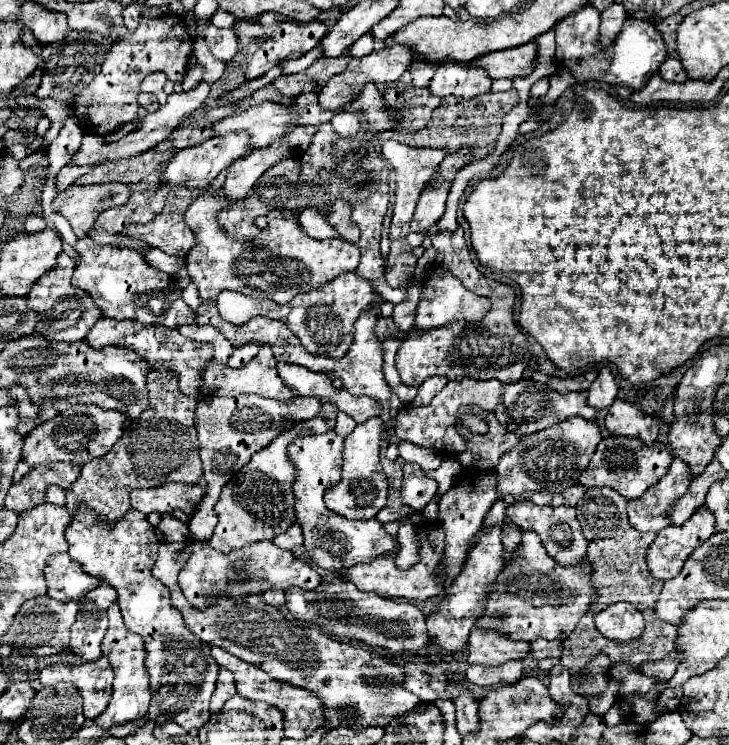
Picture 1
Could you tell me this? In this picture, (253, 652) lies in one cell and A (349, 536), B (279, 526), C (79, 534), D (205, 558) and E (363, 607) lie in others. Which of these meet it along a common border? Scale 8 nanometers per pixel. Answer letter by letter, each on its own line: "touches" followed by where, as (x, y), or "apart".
A: apart
B: apart
C: touches (170, 599)
D: touches (179, 572)
E: touches (325, 633)

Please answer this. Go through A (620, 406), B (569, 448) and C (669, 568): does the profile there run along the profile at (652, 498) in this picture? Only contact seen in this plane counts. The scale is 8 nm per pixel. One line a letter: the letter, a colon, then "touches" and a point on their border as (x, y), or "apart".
A: apart
B: apart
C: touches (663, 528)

